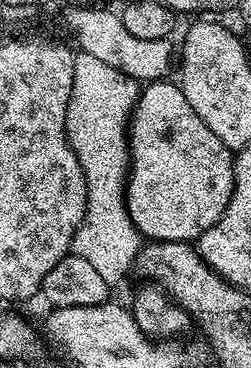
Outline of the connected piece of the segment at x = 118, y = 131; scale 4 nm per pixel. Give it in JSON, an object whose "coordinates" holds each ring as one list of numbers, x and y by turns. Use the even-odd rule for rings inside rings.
{"coordinates":[[79,52,74,58,74,74,72,75,72,95,68,99,66,112,66,134,70,146,76,151,80,165,84,171,88,187,88,203,84,211,84,219,74,236,73,256,84,259,111,287,118,287,122,276,135,268,138,252,142,250,144,238,129,215,126,206,126,178,130,172,130,119,134,116,134,104,138,101,139,82,124,75,123,71,110,67,103,60,96,59,88,53]]}

